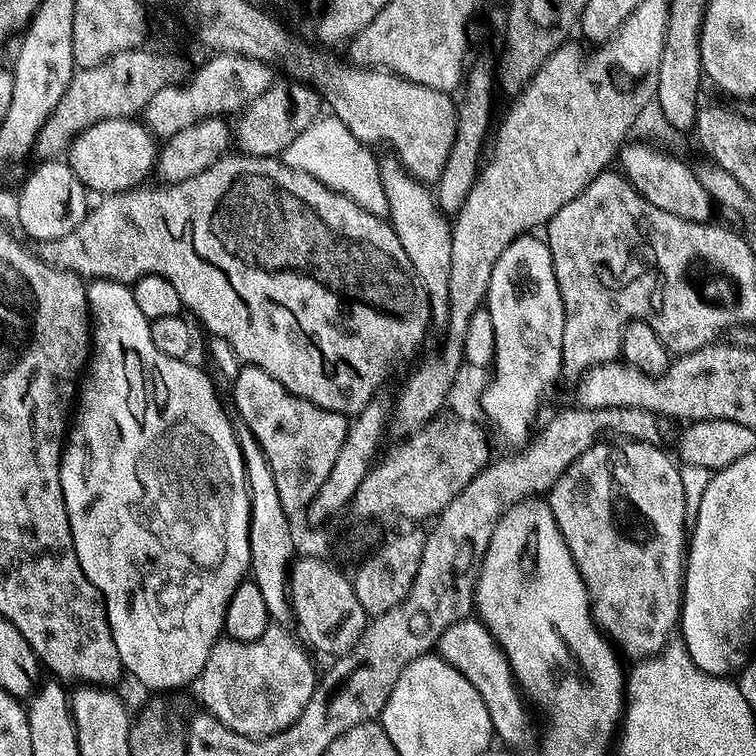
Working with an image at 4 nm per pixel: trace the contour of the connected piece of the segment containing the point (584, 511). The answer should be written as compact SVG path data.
M637 440L595 444L564 471L562 478L558 478L546 494L558 530L588 591L596 627L632 662L658 654L673 639L684 603L686 525L690 520L690 504L688 508L681 469L664 450Z

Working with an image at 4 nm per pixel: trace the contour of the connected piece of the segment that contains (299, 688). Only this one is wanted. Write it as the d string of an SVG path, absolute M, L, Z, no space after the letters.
M269 626L266 634L254 642L238 642L227 638L216 641L210 650L210 658L206 658L206 666L199 674L198 685L200 700L204 703L201 705L214 718L218 718L218 722L230 726L230 730L238 730L238 734L273 736L286 730L286 726L293 724L304 713L306 702L310 702L316 689L318 671L308 657L309 649L299 639L296 641L288 631L284 626Z

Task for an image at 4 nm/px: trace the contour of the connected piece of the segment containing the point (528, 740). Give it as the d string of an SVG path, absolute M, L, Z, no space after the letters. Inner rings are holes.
M470 615L465 620L454 622L454 626L446 626L435 651L447 664L454 666L454 670L458 670L458 674L462 674L462 678L466 678L466 682L470 682L470 686L478 690L478 694L482 694L486 702L486 714L490 714L495 739L501 745L515 750L537 743L538 728L536 732L535 726L532 725L533 713L526 703L526 697L516 683L516 676L506 654L482 621L475 615Z

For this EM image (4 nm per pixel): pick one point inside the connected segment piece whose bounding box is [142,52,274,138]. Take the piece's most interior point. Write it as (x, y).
(227, 82)

